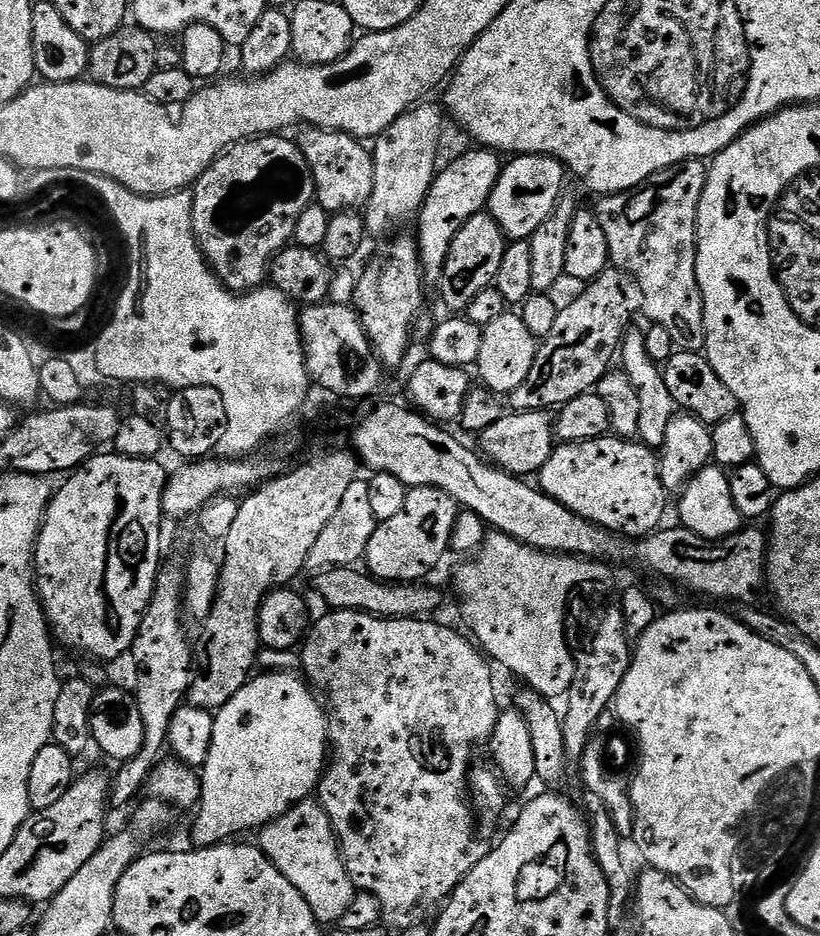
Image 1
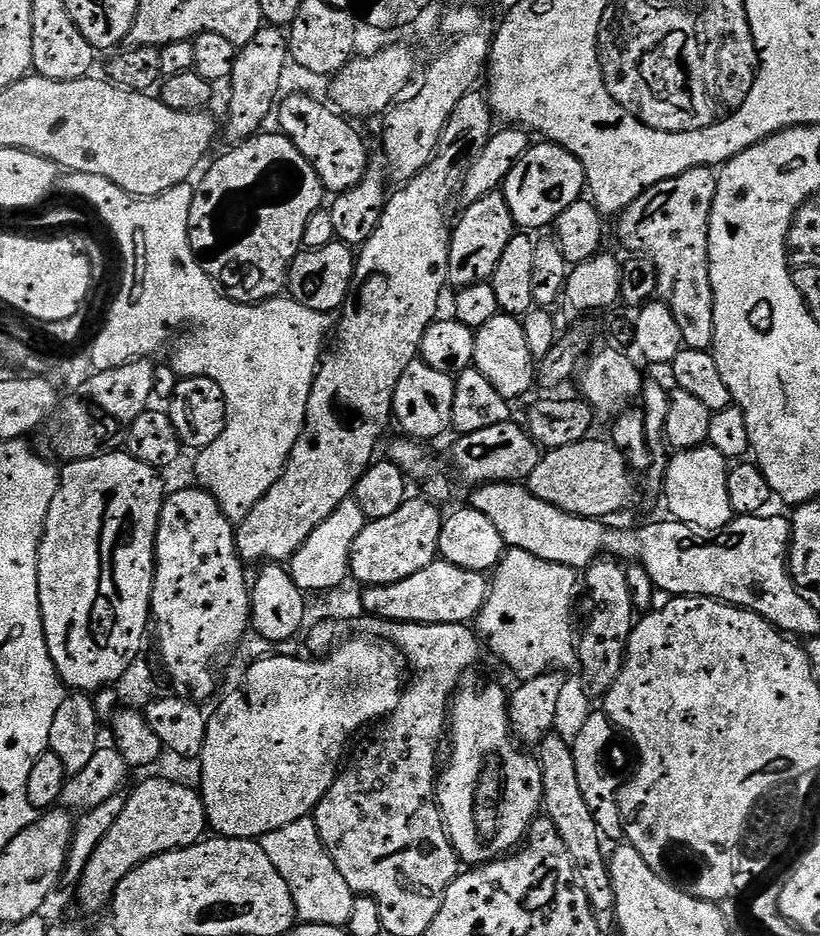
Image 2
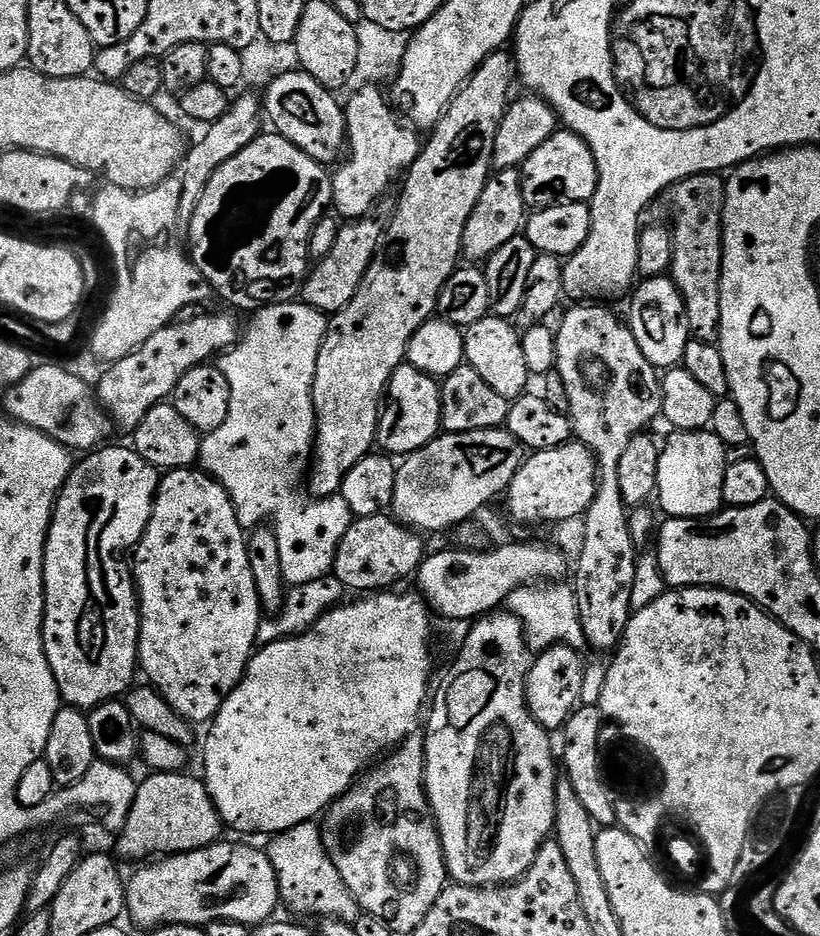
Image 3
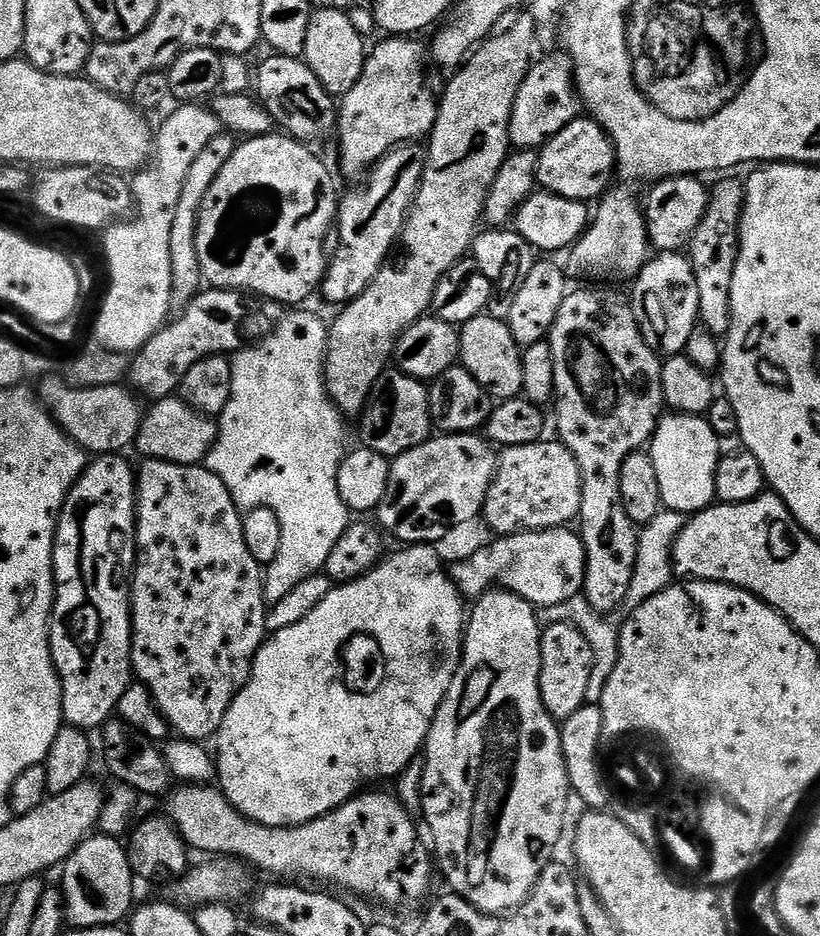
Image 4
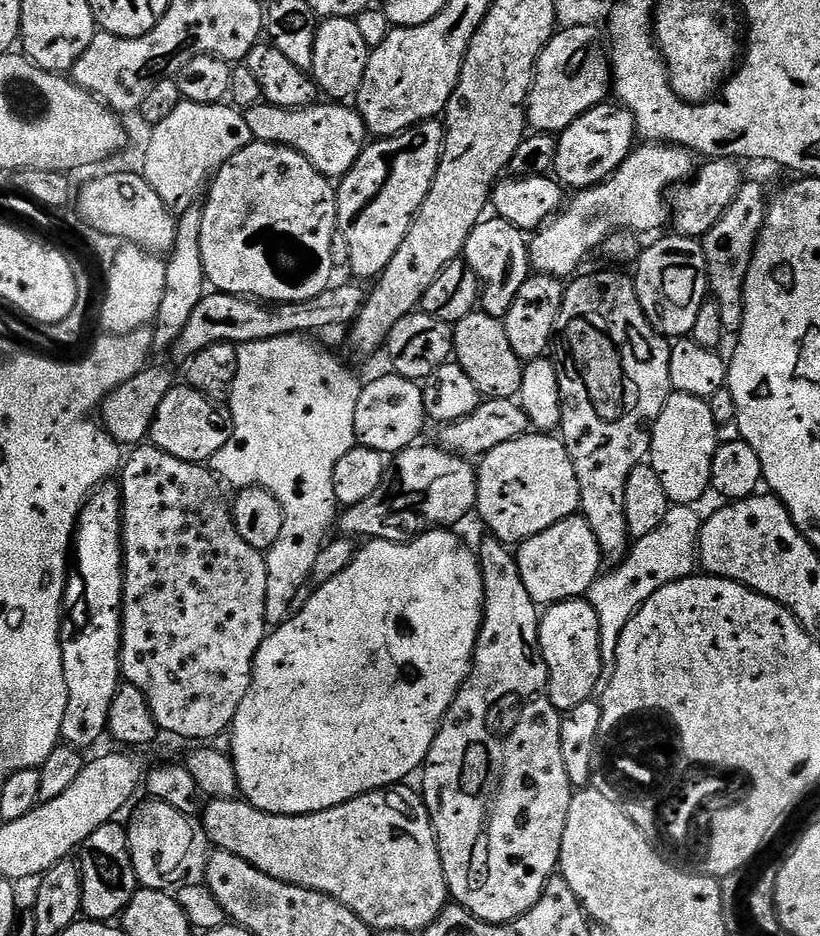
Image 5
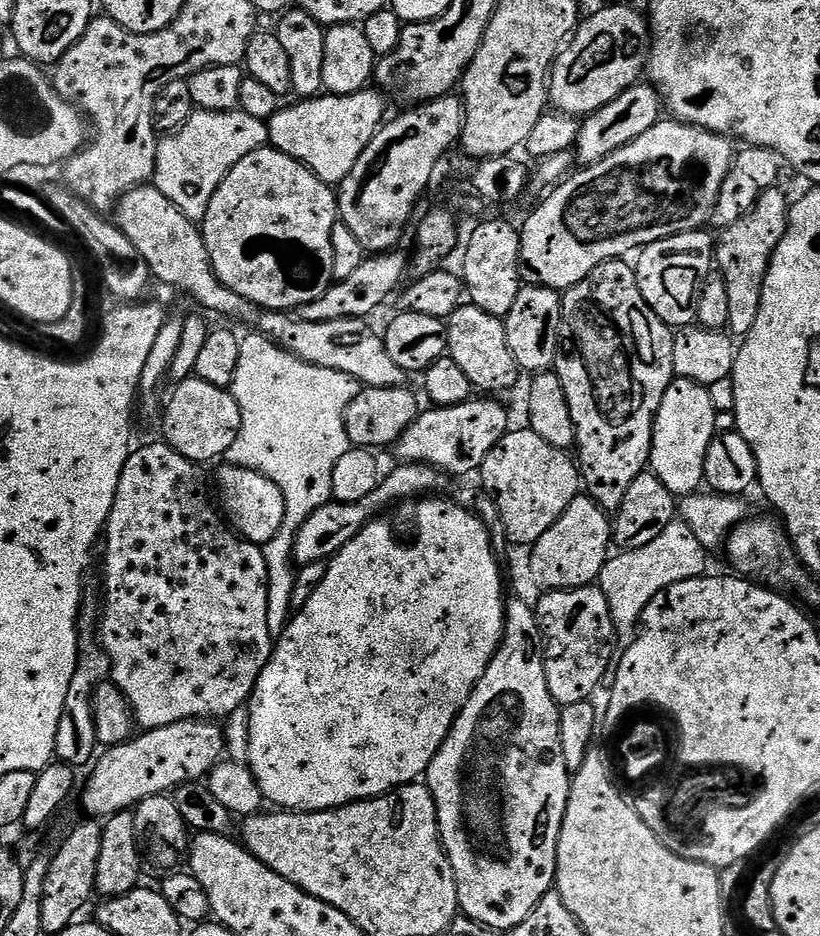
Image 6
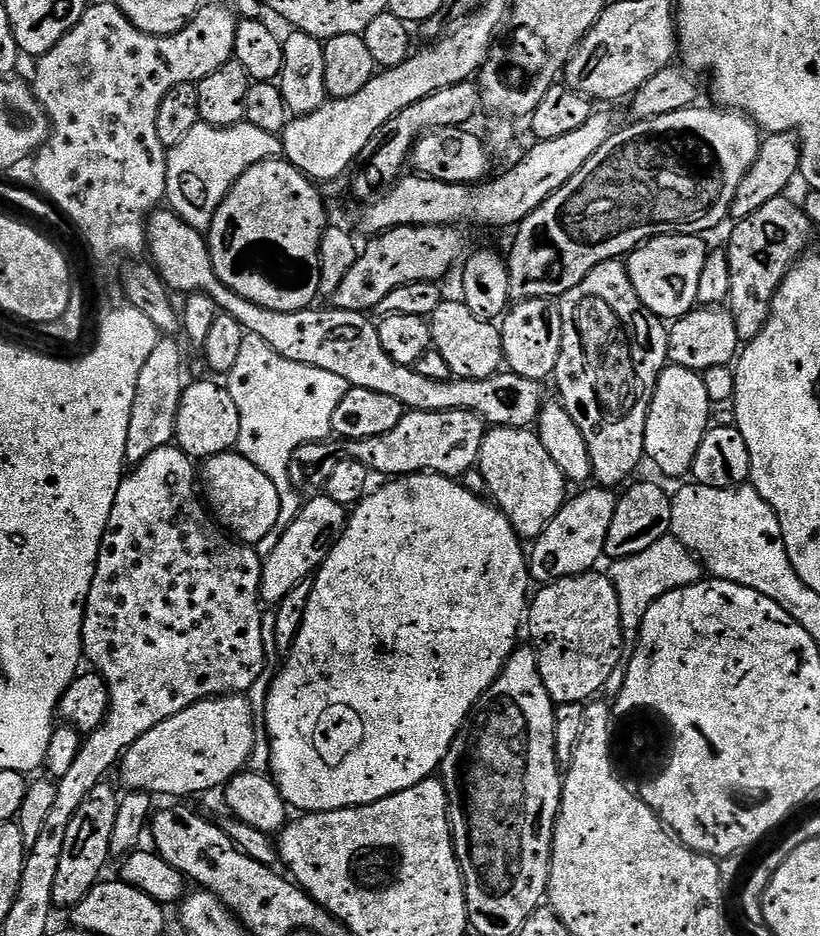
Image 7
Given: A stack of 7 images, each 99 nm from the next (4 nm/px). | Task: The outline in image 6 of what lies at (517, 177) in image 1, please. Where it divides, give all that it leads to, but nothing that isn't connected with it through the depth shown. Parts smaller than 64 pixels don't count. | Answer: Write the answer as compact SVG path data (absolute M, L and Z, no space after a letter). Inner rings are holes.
M637 82L627 88L614 102L602 106L597 112L583 117L580 133L576 139L574 160L577 165L591 166L606 159L614 150L634 142L638 134L646 134L662 119L662 101L655 87L648 82Z

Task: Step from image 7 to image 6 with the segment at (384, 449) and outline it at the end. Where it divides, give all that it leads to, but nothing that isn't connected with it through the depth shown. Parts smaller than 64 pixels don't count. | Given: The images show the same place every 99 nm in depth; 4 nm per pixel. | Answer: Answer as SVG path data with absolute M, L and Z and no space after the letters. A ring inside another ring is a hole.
M473 398L465 404L449 408L429 407L421 411L414 423L401 434L394 445L397 461L406 464L427 464L441 474L468 476L479 473L486 454L510 431L508 412L496 398Z

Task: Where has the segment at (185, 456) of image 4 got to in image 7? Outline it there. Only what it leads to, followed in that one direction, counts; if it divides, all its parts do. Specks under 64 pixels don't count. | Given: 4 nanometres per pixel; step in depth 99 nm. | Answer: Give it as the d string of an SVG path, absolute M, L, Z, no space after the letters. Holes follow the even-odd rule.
M196 380L185 387L182 402L178 406L174 444L186 455L191 456L193 461L203 462L211 456L233 451L238 442L239 429L238 406L234 406L234 398L230 398L227 387L223 383Z

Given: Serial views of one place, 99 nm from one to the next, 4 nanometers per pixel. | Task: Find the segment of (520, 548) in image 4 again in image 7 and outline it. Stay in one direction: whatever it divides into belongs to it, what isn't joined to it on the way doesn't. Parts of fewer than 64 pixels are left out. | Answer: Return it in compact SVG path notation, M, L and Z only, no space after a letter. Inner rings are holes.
M588 486L577 492L580 492L577 496L575 493L564 501L562 510L558 510L550 526L531 545L530 576L535 583L537 580L537 585L553 584L555 580L593 571L604 556L610 522L614 522L617 493L603 486Z

